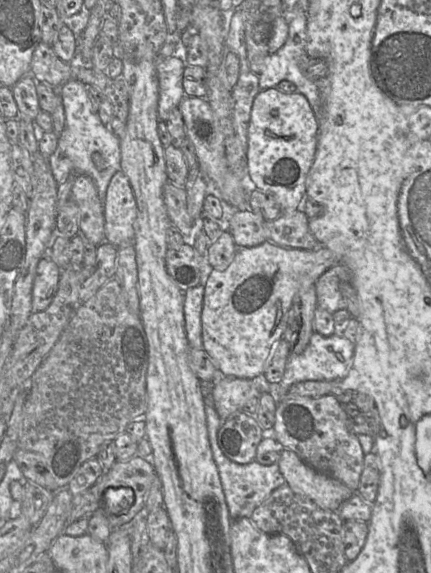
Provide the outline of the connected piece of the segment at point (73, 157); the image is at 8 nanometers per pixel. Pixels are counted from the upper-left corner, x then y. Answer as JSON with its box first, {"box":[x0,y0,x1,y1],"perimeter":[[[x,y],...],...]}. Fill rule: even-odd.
{"box":[48,80,121,203],"perimeter":[[[70,80],[56,90],[58,90],[64,105],[65,126],[59,136],[57,148],[48,157],[52,174],[58,185],[71,174],[89,176],[97,188],[100,201],[103,203],[111,178],[121,170],[120,139],[101,122],[93,108],[87,85],[81,81]],[[95,152],[102,155],[101,164],[105,162],[104,170],[98,170],[95,166],[92,159]]]}

